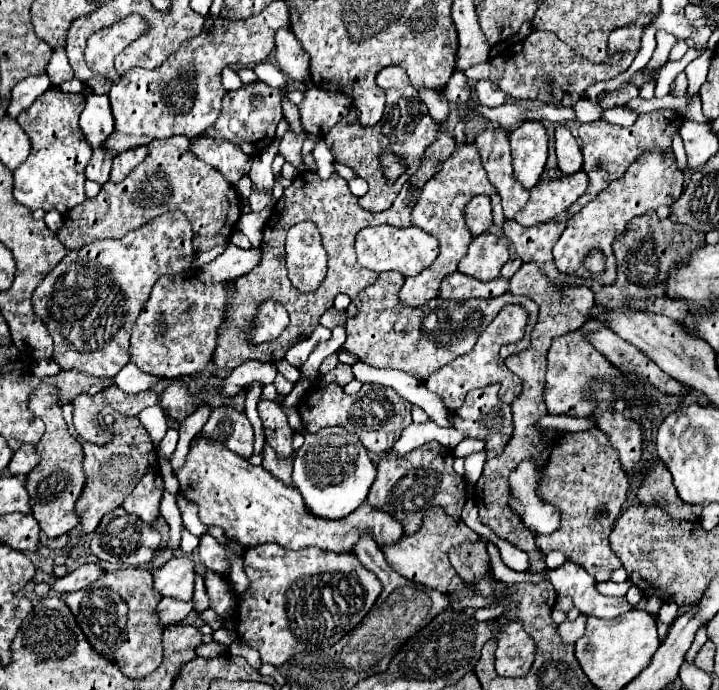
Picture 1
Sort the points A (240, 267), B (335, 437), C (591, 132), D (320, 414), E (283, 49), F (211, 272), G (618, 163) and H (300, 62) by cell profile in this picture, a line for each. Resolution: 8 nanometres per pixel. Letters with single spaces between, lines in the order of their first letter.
A F
B
C G
D
E H

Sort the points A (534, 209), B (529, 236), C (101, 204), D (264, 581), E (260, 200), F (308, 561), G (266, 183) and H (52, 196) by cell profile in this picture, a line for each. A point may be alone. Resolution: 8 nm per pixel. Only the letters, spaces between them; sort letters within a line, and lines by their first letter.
A
B
C
D F
E
G
H

